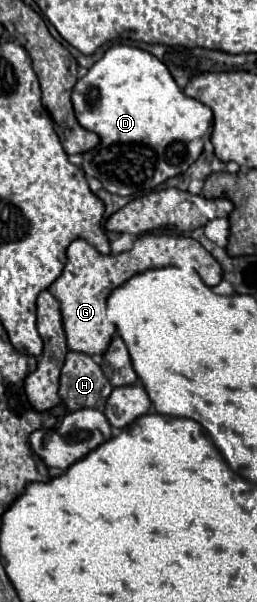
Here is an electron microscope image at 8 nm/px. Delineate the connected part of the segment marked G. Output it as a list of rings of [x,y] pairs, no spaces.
[[[144,235],[138,237],[134,241],[134,247],[122,255],[100,255],[88,241],[84,239],[76,239],[70,243],[68,247],[68,263],[66,269],[62,271],[62,275],[50,285],[50,293],[60,301],[60,311],[64,317],[64,329],[66,329],[66,339],[68,339],[68,349],[76,351],[76,353],[86,353],[86,355],[102,355],[106,351],[106,345],[110,345],[110,337],[116,333],[116,325],[106,317],[106,297],[110,297],[110,293],[118,287],[124,285],[130,277],[144,273],[146,269],[160,269],[166,265],[174,265],[174,267],[182,267],[182,263],[190,263],[196,273],[202,277],[202,281],[210,287],[218,285],[222,281],[222,267],[218,265],[218,261],[214,261],[214,257],[210,257],[210,253],[192,237],[170,237],[170,235]]]

